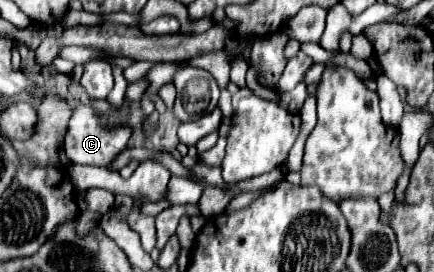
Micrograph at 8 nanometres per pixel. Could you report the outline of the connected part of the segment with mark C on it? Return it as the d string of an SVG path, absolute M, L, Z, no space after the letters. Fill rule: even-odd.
M80 105L74 109L70 121L68 121L68 131L66 131L66 137L64 137L64 153L68 155L68 159L72 163L80 163L80 165L96 165L96 167L108 167L128 145L128 139L130 139L130 133L132 129L128 125L116 125L114 129L112 127L106 127L104 121L100 119L100 115L92 109L92 107L86 107L86 105Z

